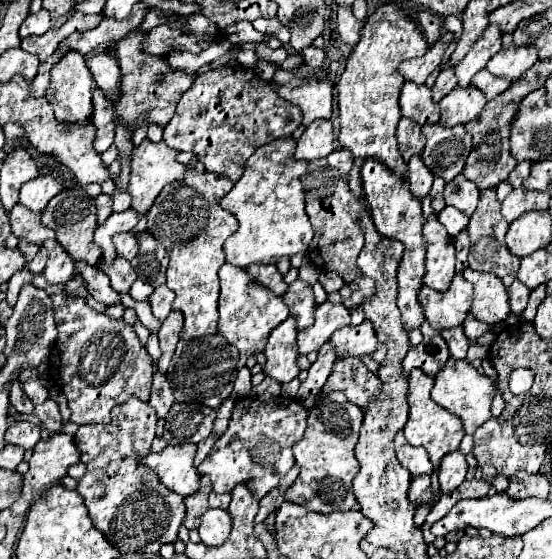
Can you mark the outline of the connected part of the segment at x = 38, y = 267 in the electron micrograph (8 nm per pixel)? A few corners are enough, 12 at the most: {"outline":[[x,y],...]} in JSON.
{"outline":[[39,248],[37,256],[25,268],[33,274],[45,270],[47,252]]}

